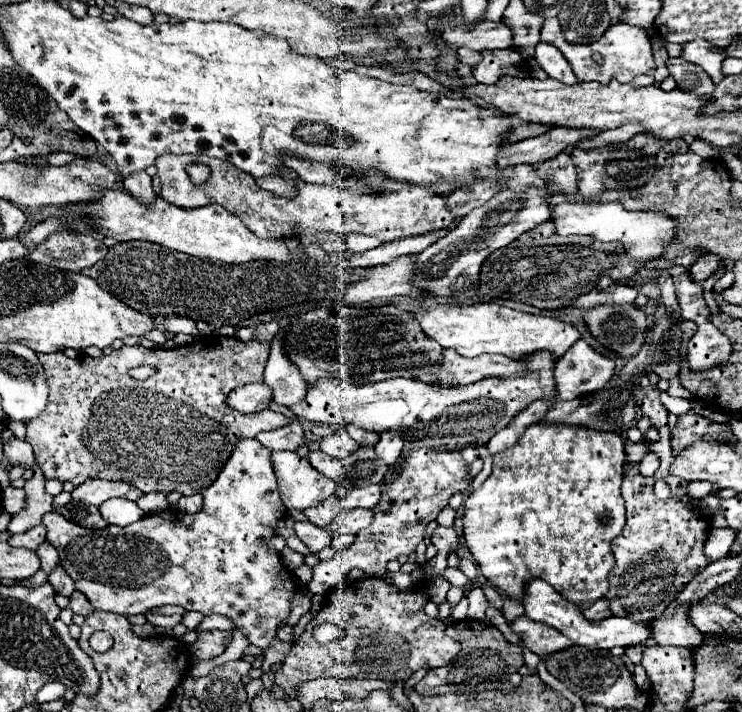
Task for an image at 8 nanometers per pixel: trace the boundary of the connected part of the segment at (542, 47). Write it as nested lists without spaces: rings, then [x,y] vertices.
[[[540,41],[536,45],[536,61],[540,63],[540,67],[552,77],[562,83],[572,85],[578,83],[578,79],[572,73],[572,67],[568,65],[568,61],[564,59],[564,55],[550,43]]]

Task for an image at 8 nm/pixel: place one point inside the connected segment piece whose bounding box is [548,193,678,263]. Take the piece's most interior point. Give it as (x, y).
(645, 235)

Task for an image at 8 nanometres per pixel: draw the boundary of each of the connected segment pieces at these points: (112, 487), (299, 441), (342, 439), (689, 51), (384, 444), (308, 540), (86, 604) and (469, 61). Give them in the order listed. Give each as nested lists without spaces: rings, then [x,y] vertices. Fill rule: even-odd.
[[[88,479],[82,485],[74,489],[74,501],[90,503],[90,505],[102,505],[104,501],[112,497],[124,497],[136,501],[144,493],[128,483],[114,483],[114,481],[104,481],[104,479]]]
[[[280,407],[278,409],[282,415],[290,417],[292,423],[286,425],[286,427],[280,427],[280,429],[274,429],[274,431],[264,431],[264,433],[258,433],[256,439],[270,451],[296,451],[298,447],[302,447],[306,443],[306,437],[304,437],[304,429],[302,425],[298,423],[298,417],[290,413],[290,409],[286,407]]]
[[[342,429],[342,431],[338,431],[338,433],[332,433],[332,435],[324,437],[324,439],[320,441],[320,449],[322,449],[326,455],[342,461],[342,459],[350,457],[354,451],[358,451],[360,445]]]
[[[696,39],[692,43],[686,43],[682,57],[690,63],[700,65],[712,77],[714,83],[720,83],[724,79],[724,73],[722,73],[722,61],[726,59],[724,49],[712,45],[704,39]]]
[[[384,431],[380,433],[380,441],[376,443],[376,455],[380,459],[384,459],[388,465],[392,465],[392,461],[396,461],[396,457],[400,455],[404,447],[404,439],[398,431]]]
[[[298,521],[294,525],[294,531],[296,535],[300,537],[300,541],[312,551],[312,553],[318,553],[322,551],[324,547],[330,545],[330,533],[318,525],[312,525],[310,521]]]
[[[74,591],[74,593],[70,595],[68,609],[72,609],[72,613],[76,613],[76,615],[84,615],[84,617],[88,617],[88,615],[94,611],[92,605],[90,605],[90,601],[88,601],[80,591]]]
[[[460,49],[458,57],[460,57],[460,63],[466,63],[470,67],[476,67],[482,61],[482,55],[478,51],[468,51],[468,49]]]

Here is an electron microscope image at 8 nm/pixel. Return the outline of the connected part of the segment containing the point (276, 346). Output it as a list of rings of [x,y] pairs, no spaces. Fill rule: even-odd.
[[[278,333],[272,339],[268,365],[264,371],[264,383],[272,389],[274,399],[280,405],[290,407],[290,405],[300,403],[304,399],[306,383],[304,383],[300,371],[296,369],[296,365],[286,357],[284,347],[282,347],[282,339],[284,339],[284,333]]]

